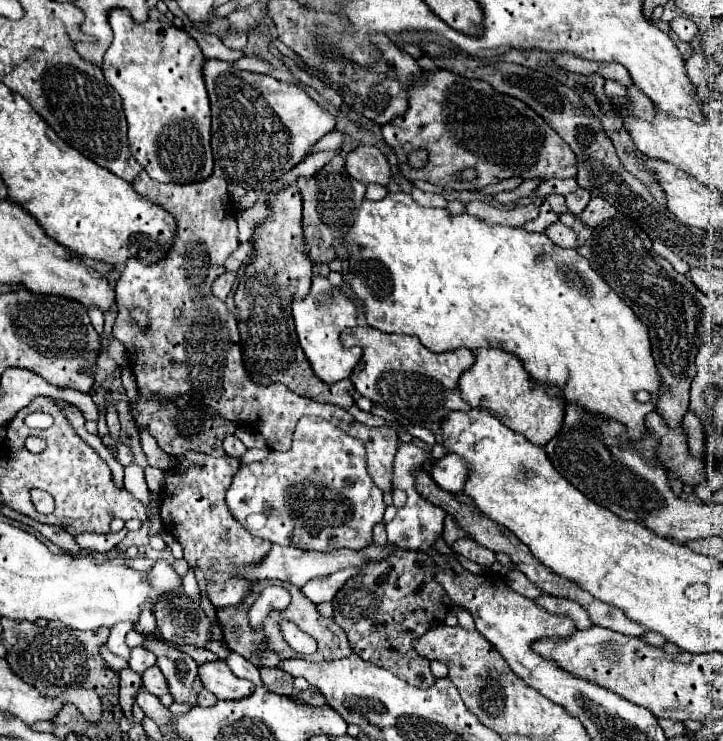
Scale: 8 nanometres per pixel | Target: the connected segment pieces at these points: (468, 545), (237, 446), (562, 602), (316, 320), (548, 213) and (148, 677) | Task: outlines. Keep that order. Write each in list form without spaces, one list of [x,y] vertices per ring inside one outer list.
[[[465,537],[465,539],[459,539],[453,543],[453,551],[475,561],[475,563],[481,563],[481,565],[487,565],[491,567],[495,563],[495,553],[483,545],[479,545],[477,541]]]
[[[227,435],[227,437],[223,439],[223,449],[225,449],[227,455],[231,455],[231,457],[239,457],[239,455],[245,453],[247,447],[245,447],[235,435]]]
[[[541,595],[535,601],[543,609],[547,609],[549,613],[559,613],[560,615],[571,617],[575,621],[577,629],[589,629],[593,625],[589,613],[575,601],[566,598],[551,597],[551,595]]]
[[[315,277],[309,295],[305,299],[295,299],[291,309],[293,309],[293,321],[295,321],[299,345],[305,353],[307,361],[311,363],[311,369],[315,371],[315,375],[325,383],[335,383],[335,381],[347,379],[361,359],[361,349],[357,349],[357,347],[345,349],[339,341],[339,333],[349,325],[357,325],[355,303],[345,299],[339,293],[339,289],[331,287],[325,277]]]
[[[547,205],[547,207],[541,207],[541,213],[539,213],[539,217],[535,219],[535,221],[529,221],[527,225],[523,225],[527,231],[545,231],[549,225],[553,225],[553,223],[557,223],[559,221],[559,217],[551,211],[551,207]]]
[[[149,667],[145,673],[143,673],[143,687],[153,693],[153,695],[165,695],[167,693],[167,681],[163,677],[163,673],[155,667]]]

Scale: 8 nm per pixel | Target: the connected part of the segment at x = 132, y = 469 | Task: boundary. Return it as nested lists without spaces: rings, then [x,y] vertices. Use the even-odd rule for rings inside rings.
[[[131,463],[125,467],[125,489],[129,493],[133,493],[145,507],[147,507],[147,517],[151,519],[151,509],[149,509],[149,489],[147,489],[147,483],[145,483],[145,477],[143,477],[143,469],[137,465],[137,463]]]

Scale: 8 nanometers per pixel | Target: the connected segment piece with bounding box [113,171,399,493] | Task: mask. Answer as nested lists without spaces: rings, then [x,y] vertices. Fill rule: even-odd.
[[[145,171],[139,173],[139,177],[133,183],[135,191],[141,193],[145,199],[161,205],[167,213],[175,217],[177,229],[173,237],[173,245],[167,251],[163,259],[159,259],[153,265],[147,265],[135,257],[131,257],[125,263],[125,271],[121,273],[121,279],[115,285],[115,299],[117,299],[117,319],[113,325],[113,337],[119,339],[127,353],[129,353],[129,367],[133,369],[133,375],[137,377],[137,387],[143,397],[171,397],[177,393],[187,393],[195,399],[205,401],[205,405],[213,407],[215,413],[227,417],[229,421],[237,425],[247,427],[259,427],[257,431],[265,437],[267,445],[277,451],[287,451],[291,447],[291,437],[295,431],[297,421],[303,415],[317,415],[327,417],[327,421],[335,423],[337,427],[345,429],[349,435],[359,437],[365,443],[367,449],[367,469],[371,473],[371,479],[381,491],[393,491],[391,487],[391,461],[395,455],[395,449],[399,447],[397,431],[389,425],[383,427],[369,427],[365,423],[359,423],[353,415],[349,415],[345,409],[329,403],[317,403],[313,399],[303,399],[289,391],[283,383],[273,383],[269,387],[257,385],[249,379],[243,359],[241,359],[241,345],[239,345],[239,331],[237,331],[237,319],[235,315],[225,307],[223,301],[211,297],[211,283],[225,271],[223,261],[239,247],[237,241],[237,209],[227,193],[227,181],[221,177],[211,175],[209,181],[199,181],[195,185],[171,185],[171,183],[157,183],[153,181]],[[141,309],[149,325],[143,329],[137,323],[131,321],[131,311]]]

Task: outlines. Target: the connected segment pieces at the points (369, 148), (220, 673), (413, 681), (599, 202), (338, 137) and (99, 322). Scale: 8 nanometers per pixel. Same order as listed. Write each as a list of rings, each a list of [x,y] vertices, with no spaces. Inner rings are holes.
[[[361,145],[353,149],[345,159],[345,169],[359,183],[387,185],[391,179],[387,157],[373,145]]]
[[[225,661],[201,665],[199,677],[203,677],[203,687],[215,693],[217,699],[243,699],[255,691],[255,685],[247,679],[235,677]]]
[[[395,549],[391,557],[365,565],[363,573],[347,581],[347,585],[343,585],[343,589],[339,589],[339,593],[333,599],[333,619],[347,633],[353,653],[357,653],[365,661],[375,663],[377,667],[391,671],[395,677],[403,679],[405,683],[423,689],[431,687],[437,679],[429,669],[431,661],[413,649],[413,641],[417,641],[429,629],[443,625],[445,615],[451,611],[451,599],[447,591],[435,581],[435,575],[437,575],[435,561],[425,551],[407,553],[403,549],[401,551]]]
[[[591,197],[591,201],[587,203],[585,211],[581,213],[581,221],[589,227],[599,225],[603,219],[613,217],[617,213],[617,209],[613,205],[609,205],[603,197]]]
[[[331,131],[331,133],[327,133],[321,141],[317,141],[317,145],[315,145],[311,151],[317,153],[317,151],[323,151],[323,149],[339,149],[341,143],[343,143],[343,139],[345,139],[345,133],[341,133],[341,131]]]
[[[89,307],[87,309],[88,315],[91,320],[91,324],[97,331],[99,335],[101,335],[104,331],[104,315],[103,313],[97,309],[96,307]]]

